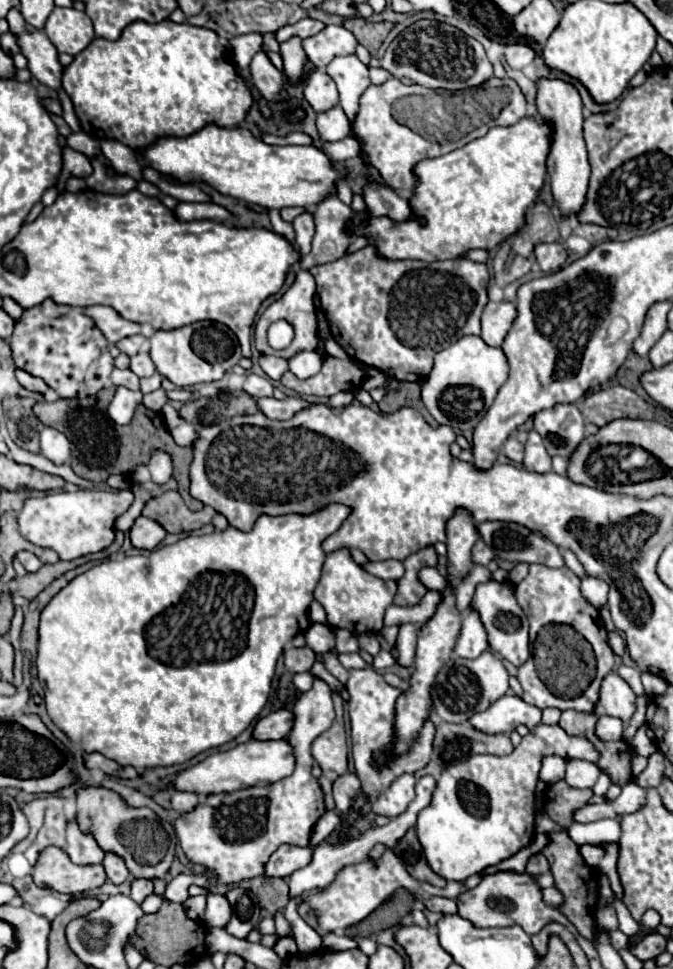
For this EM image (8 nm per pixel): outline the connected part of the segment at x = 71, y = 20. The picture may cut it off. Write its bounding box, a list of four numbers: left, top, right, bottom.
[43,7,95,55]

